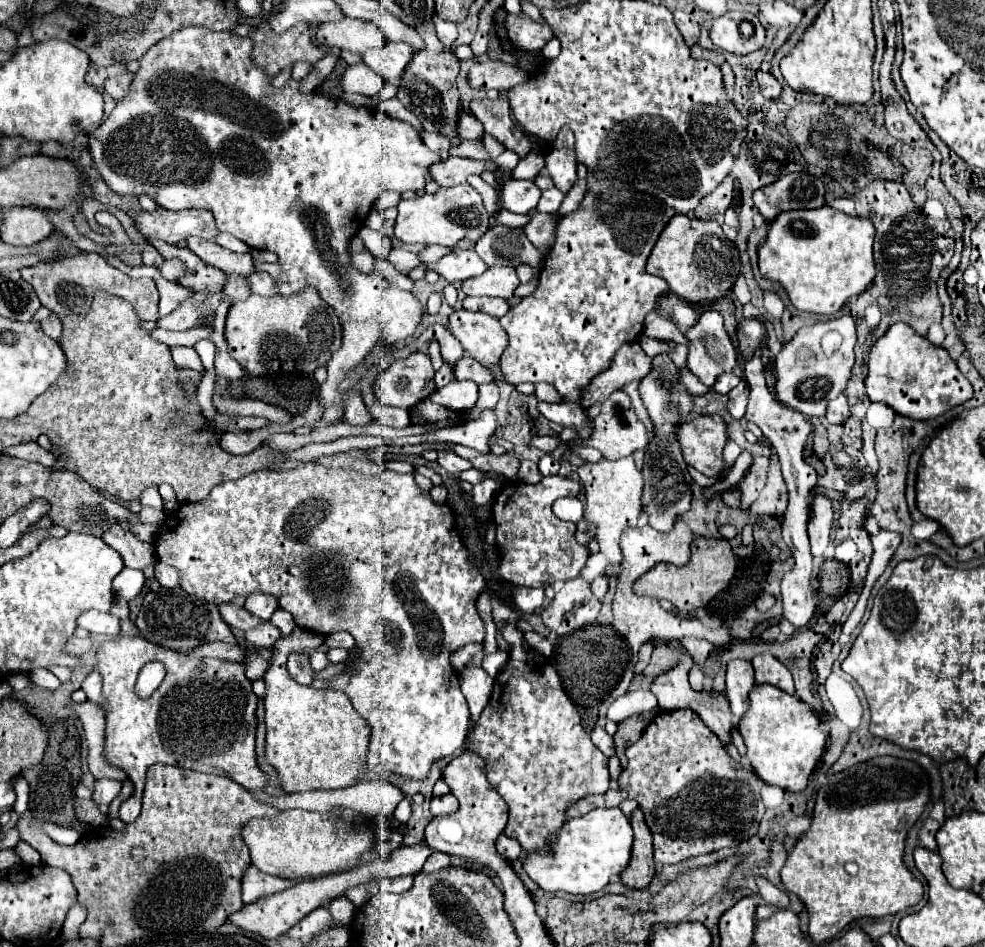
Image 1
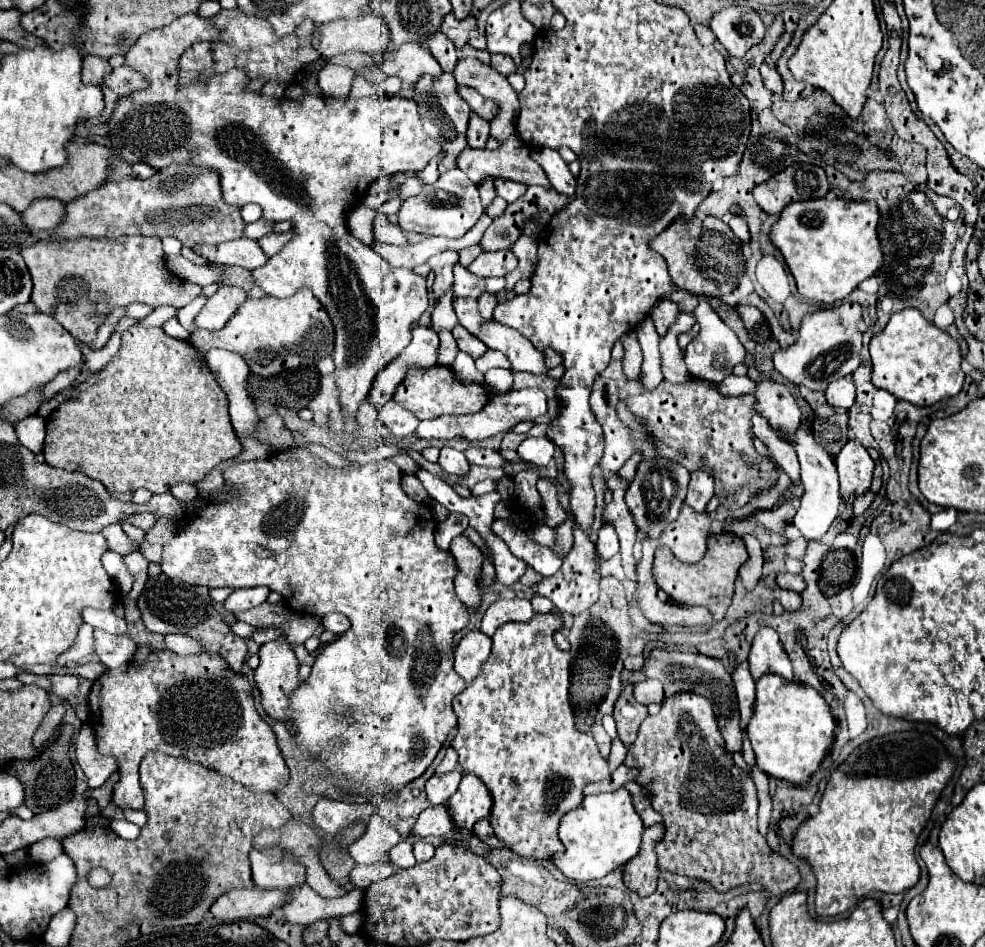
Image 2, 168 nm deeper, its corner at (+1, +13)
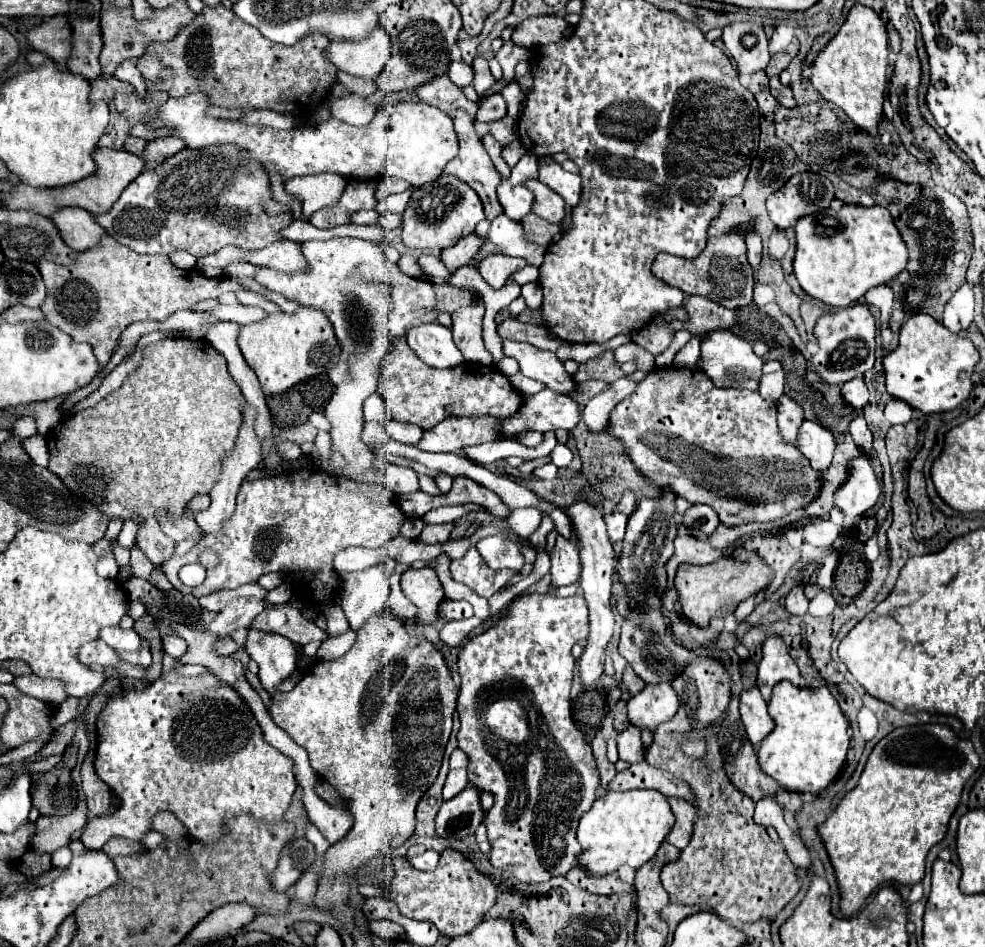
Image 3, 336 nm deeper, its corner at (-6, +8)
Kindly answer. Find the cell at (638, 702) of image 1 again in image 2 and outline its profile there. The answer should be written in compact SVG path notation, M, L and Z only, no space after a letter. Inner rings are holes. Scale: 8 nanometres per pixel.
M643 680L643 682L637 682L633 686L633 694L635 694L635 700L649 706L649 704L661 704L663 702L663 686L661 682L657 680Z

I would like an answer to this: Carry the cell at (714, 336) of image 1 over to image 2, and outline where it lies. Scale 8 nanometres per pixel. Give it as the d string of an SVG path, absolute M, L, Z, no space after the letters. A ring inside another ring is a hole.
M699 302L699 306L695 308L695 318L699 322L699 332L695 334L695 338L691 340L691 344L685 350L687 370L701 380L723 382L723 378L733 374L733 368L737 364L743 364L745 348L739 342L739 338L735 336L735 332L723 324L723 320L715 314L715 310L707 302Z

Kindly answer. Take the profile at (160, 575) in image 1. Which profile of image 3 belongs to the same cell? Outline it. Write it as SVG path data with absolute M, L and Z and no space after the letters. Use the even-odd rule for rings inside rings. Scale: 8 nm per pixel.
M168 337L168 339L162 339L158 343L152 343L148 347L144 347L142 351L142 361L138 363L136 371L132 375L128 375L126 383L122 387L118 387L116 391L108 393L100 403L96 403L94 407L86 409L86 411L78 411L74 413L72 417L66 417L62 423L58 423L48 435L46 435L46 441L48 441L48 451L50 451L50 463L48 463L48 469L52 473L56 473L70 489L72 493L76 495L82 495L86 499L90 499L104 515L108 515L110 519L114 517L122 517L122 519L134 519L134 521L140 521L140 531L136 535L136 545L146 553L146 557L154 563L154 565L162 565L172 553L174 553L174 547L176 547L176 541L170 539L162 529L160 529L160 523L158 519L154 517L154 511L156 509L162 509L166 507L168 511L172 511L172 517L178 517L186 508L186 503L196 495L196 493L208 493L214 483L216 483L216 475L220 473L220 463L224 457L228 457L228 451L232 451L234 443L236 443L236 435L238 435L238 429L240 429L240 403L244 401L242 393L240 393L240 387L236 387L234 379L230 377L228 369L226 369L226 359L212 347L208 345L206 341L192 341L192 339L186 339L186 337Z

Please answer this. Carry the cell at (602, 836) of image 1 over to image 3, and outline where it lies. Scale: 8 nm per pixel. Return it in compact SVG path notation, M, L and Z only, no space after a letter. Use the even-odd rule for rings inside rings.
M654 789L606 793L598 797L592 809L586 811L580 819L578 843L582 845L582 851L578 855L578 865L596 879L618 871L622 865L638 869L656 855L672 823L674 815L666 803L666 797Z

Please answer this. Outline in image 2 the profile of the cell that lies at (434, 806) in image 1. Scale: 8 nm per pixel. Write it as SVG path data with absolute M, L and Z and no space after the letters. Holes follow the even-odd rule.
M453 770L449 774L433 774L425 786L427 790L427 798L429 802L435 806L435 804L443 804L447 802L455 792L457 792L457 786L461 782L461 772L459 770Z

